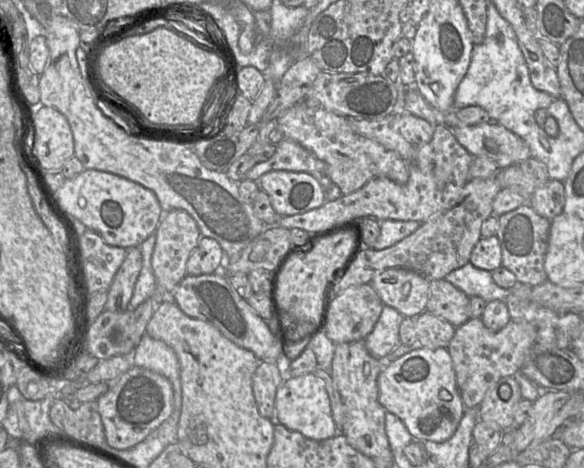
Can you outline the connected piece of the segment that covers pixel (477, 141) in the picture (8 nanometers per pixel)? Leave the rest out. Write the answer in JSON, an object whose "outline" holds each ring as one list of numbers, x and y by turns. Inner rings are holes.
{"outline":[[499,123,448,127,473,156,485,156,504,169,531,157,528,144]]}

